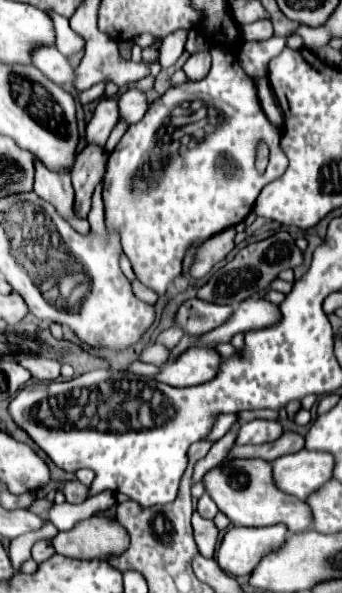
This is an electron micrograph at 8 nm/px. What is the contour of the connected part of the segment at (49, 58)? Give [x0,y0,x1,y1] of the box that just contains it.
[32,47,76,85]

